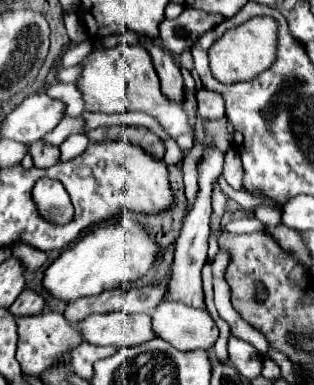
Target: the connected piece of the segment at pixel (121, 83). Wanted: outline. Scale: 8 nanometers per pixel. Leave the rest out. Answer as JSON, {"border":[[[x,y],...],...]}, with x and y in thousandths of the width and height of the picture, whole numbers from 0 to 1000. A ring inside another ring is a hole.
{"border":[[[379,114],[366,125],[322,125],[296,130],[271,156],[271,177],[252,203],[252,229],[264,234],[264,260],[271,281],[283,291],[334,291],[334,296],[366,296],[366,291],[468,291],[494,301],[525,343],[545,358],[564,358],[576,348],[608,348],[608,322],[596,296],[583,286],[564,286],[564,270],[545,260],[532,265],[525,249],[513,244],[506,229],[506,197],[487,177],[481,145],[468,125],[449,114]]]}

